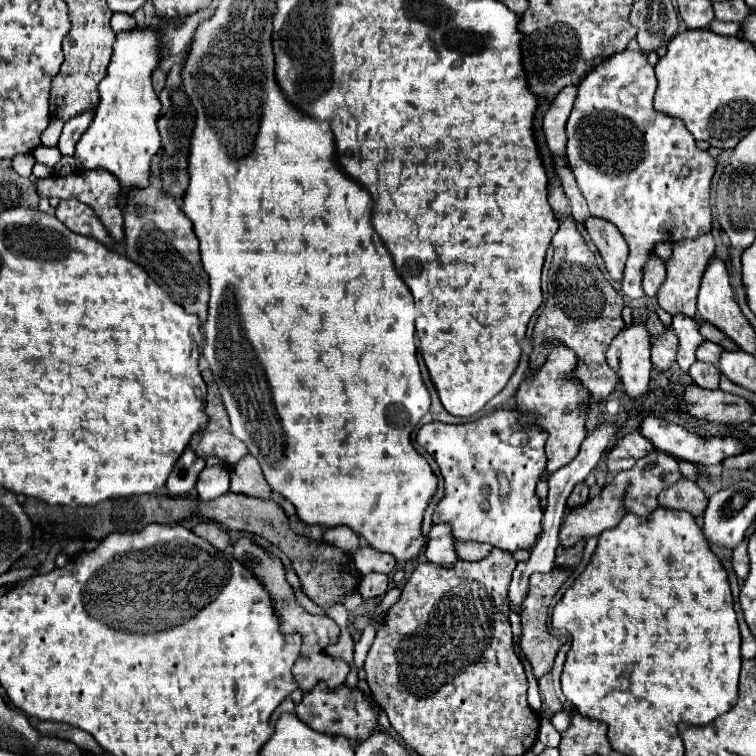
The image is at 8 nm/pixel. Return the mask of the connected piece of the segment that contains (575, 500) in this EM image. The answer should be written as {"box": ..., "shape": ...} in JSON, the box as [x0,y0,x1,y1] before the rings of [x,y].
{"box":[567,482,589,508],"shape":[[[581,482],[581,484],[577,484],[577,486],[573,488],[571,496],[567,499],[567,506],[574,508],[585,504],[585,502],[587,502],[587,496],[589,496],[589,486],[587,486],[585,482]]]}

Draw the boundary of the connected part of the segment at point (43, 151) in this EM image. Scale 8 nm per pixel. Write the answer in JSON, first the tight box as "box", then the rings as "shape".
{"box":[33,146,61,166],"shape":[[[39,146],[39,148],[35,148],[33,150],[33,156],[35,156],[35,160],[37,162],[41,162],[41,164],[45,164],[45,166],[57,166],[59,162],[61,162],[61,152],[57,150],[57,148],[43,148],[43,146]]]}

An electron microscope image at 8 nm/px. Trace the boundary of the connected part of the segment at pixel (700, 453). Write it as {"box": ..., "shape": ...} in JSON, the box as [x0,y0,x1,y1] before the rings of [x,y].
{"box":[641,414,743,466],"shape":[[[647,414],[641,422],[641,436],[645,436],[657,450],[663,450],[665,454],[669,456],[675,456],[679,460],[689,460],[693,464],[703,464],[703,466],[711,466],[711,464],[717,464],[729,456],[735,456],[735,454],[741,454],[743,452],[743,446],[739,440],[735,438],[709,438],[709,440],[703,440],[699,438],[697,434],[685,430],[683,426],[679,424],[673,424],[673,422],[667,422],[663,418],[657,418],[653,414]]]}

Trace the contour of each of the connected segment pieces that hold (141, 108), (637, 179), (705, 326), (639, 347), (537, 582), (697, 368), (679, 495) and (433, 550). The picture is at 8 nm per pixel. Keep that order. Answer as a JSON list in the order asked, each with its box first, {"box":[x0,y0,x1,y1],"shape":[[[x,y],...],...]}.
[{"box":[75,26,161,196],"shape":[[[135,26],[131,30],[119,32],[117,40],[113,44],[113,54],[111,54],[111,62],[107,66],[107,76],[101,80],[99,84],[99,106],[95,110],[95,118],[91,122],[91,126],[87,128],[87,132],[81,136],[81,140],[77,142],[75,148],[75,162],[77,168],[81,170],[93,170],[93,168],[105,168],[111,174],[115,174],[123,186],[123,196],[127,196],[127,192],[133,186],[147,186],[149,184],[149,164],[151,164],[151,156],[157,154],[157,150],[161,148],[161,136],[157,132],[157,118],[161,114],[161,102],[153,90],[153,70],[159,66],[161,60],[161,32],[153,32],[153,28],[145,26]]]},{"box":[567,50,717,298],"shape":[[[623,50],[615,56],[611,56],[609,60],[597,64],[597,68],[593,68],[593,72],[589,72],[589,76],[585,76],[585,80],[581,80],[579,92],[577,92],[577,98],[575,98],[575,104],[573,104],[573,112],[567,120],[567,160],[569,160],[569,168],[575,174],[579,190],[587,200],[589,212],[597,218],[613,222],[619,228],[619,232],[623,234],[625,242],[629,244],[629,258],[627,258],[625,276],[623,276],[623,282],[621,282],[621,290],[629,298],[643,298],[645,296],[643,286],[641,286],[643,268],[645,268],[647,260],[651,258],[651,254],[653,254],[653,250],[659,242],[679,242],[679,240],[687,240],[687,238],[697,238],[697,236],[709,234],[711,228],[713,228],[709,200],[711,200],[711,180],[713,180],[713,174],[715,174],[715,168],[717,168],[717,160],[709,152],[699,150],[695,146],[695,138],[685,128],[685,124],[681,124],[681,120],[677,120],[673,116],[665,116],[663,112],[657,112],[653,108],[655,90],[657,90],[657,78],[655,78],[653,66],[649,66],[649,62],[647,62],[647,54],[641,52],[641,50]]]},{"box":[701,322,739,350],"shape":[[[703,322],[701,324],[701,334],[705,336],[705,340],[711,340],[711,342],[715,342],[715,344],[721,344],[725,350],[739,350],[737,348],[737,344],[733,344],[733,340],[729,340],[729,336],[725,336],[725,332],[721,332],[717,326],[713,326],[713,324],[709,324],[709,322]]]},{"box":[607,322,651,398],"shape":[[[643,322],[623,328],[607,350],[609,366],[619,374],[625,392],[633,398],[645,396],[651,384],[651,334]]]},{"box":[519,568,569,680],"shape":[[[553,568],[549,574],[533,574],[529,578],[529,592],[527,592],[525,600],[521,602],[521,628],[523,628],[523,632],[521,632],[519,646],[521,646],[521,652],[525,654],[525,658],[531,662],[531,668],[533,668],[533,674],[537,680],[541,676],[545,676],[547,672],[551,672],[555,654],[563,644],[563,640],[559,640],[547,632],[547,614],[549,614],[547,608],[555,596],[555,592],[567,580],[567,576],[569,576],[569,570],[561,570],[561,568]]]},{"box":[689,362,719,388],"shape":[[[695,362],[689,368],[689,376],[701,388],[719,388],[719,370],[715,364]]]},{"box":[659,478,707,518],"shape":[[[683,478],[659,494],[659,504],[665,508],[685,510],[693,518],[699,518],[707,508],[707,498],[695,480]]]},{"box":[425,524,457,566],"shape":[[[435,524],[427,536],[427,550],[425,556],[433,564],[451,566],[457,560],[453,552],[453,536],[449,524]]]}]

